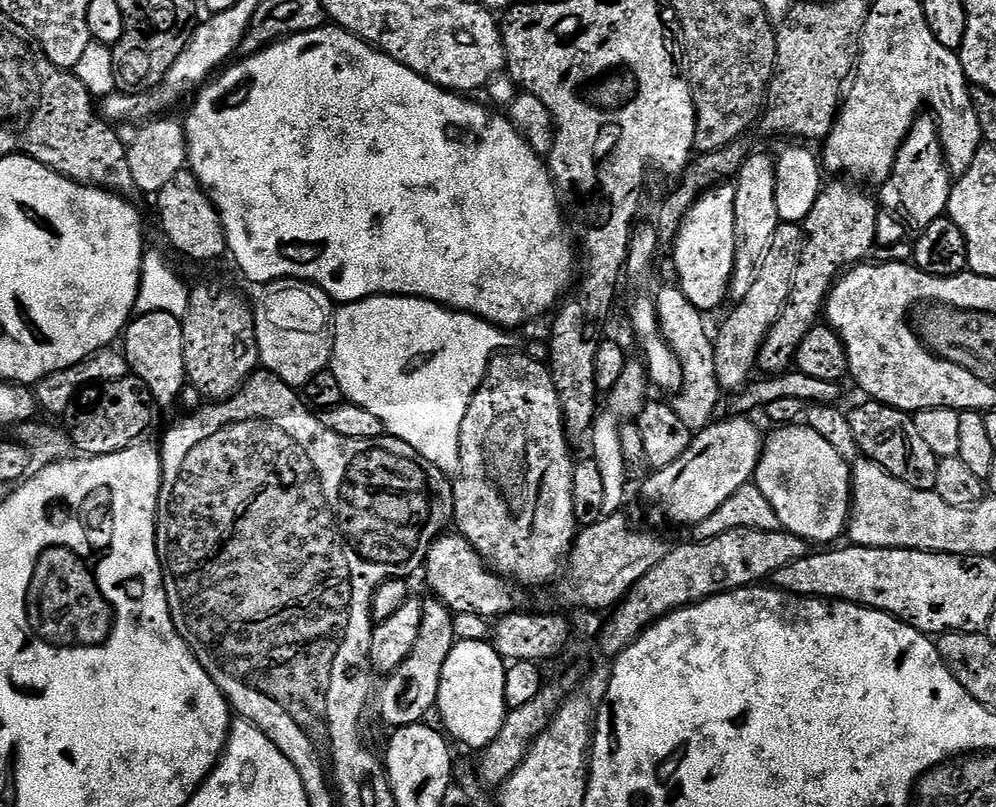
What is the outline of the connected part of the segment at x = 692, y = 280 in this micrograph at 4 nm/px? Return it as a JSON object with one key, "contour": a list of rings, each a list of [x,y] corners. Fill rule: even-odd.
{"contour":[[[721,182],[707,189],[689,210],[670,248],[676,263],[676,276],[680,279],[680,291],[704,314],[710,314],[723,300],[729,299],[729,284],[736,261],[734,201],[736,189],[731,183]]]}

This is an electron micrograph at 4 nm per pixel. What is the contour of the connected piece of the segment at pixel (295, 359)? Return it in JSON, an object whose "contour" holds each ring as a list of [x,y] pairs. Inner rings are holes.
{"contour":[[[276,280],[263,285],[259,292],[260,297],[254,300],[254,311],[260,364],[290,387],[303,390],[314,374],[325,371],[332,363],[334,301],[317,284],[309,284],[306,280]]]}

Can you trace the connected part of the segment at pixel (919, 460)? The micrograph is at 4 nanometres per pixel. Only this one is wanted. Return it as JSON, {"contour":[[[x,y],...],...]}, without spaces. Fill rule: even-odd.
{"contour":[[[864,403],[868,404],[860,404],[847,413],[859,451],[867,459],[883,466],[894,478],[914,486],[914,490],[933,491],[938,482],[940,460],[934,450],[926,446],[922,434],[918,434],[918,426],[914,426],[912,416],[907,412],[899,412],[889,404]]]}

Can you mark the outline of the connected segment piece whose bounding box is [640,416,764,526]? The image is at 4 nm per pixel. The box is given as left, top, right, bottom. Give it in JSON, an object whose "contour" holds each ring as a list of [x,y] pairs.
{"contour":[[[730,416],[699,431],[682,457],[670,466],[655,469],[642,483],[642,492],[652,502],[662,501],[662,510],[676,524],[695,526],[722,506],[731,494],[749,483],[760,464],[763,433],[746,416]]]}

